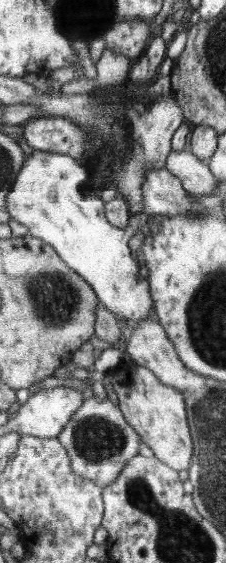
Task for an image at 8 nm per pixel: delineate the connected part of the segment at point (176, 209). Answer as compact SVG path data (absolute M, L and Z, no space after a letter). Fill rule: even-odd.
M165 166L145 171L145 181L142 185L144 190L144 213L146 215L197 216L204 209L190 202L185 188L181 186L181 180L169 172Z

